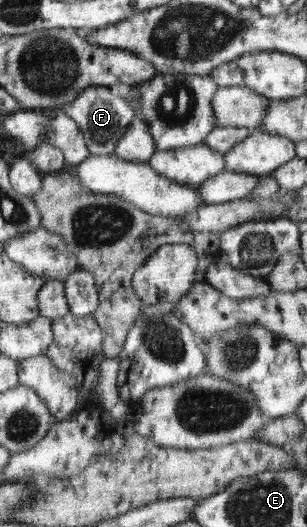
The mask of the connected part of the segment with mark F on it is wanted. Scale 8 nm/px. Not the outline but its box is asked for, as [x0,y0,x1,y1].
[62,86,133,156]

